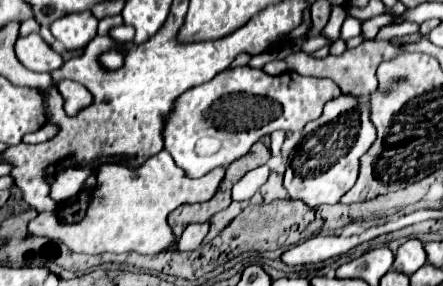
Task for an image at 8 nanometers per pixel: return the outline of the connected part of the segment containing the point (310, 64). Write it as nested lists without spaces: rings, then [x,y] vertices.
[[[378,39],[378,41],[364,41],[358,47],[344,51],[338,57],[328,55],[324,59],[314,59],[310,55],[302,53],[302,51],[296,51],[296,53],[290,53],[284,61],[286,61],[286,65],[288,65],[290,71],[296,71],[300,75],[310,75],[310,77],[326,77],[326,79],[332,79],[342,89],[344,95],[362,97],[362,95],[370,95],[376,89],[376,85],[378,85],[376,83],[376,67],[380,65],[380,61],[390,59],[396,53],[398,51],[392,47],[390,41]]]

